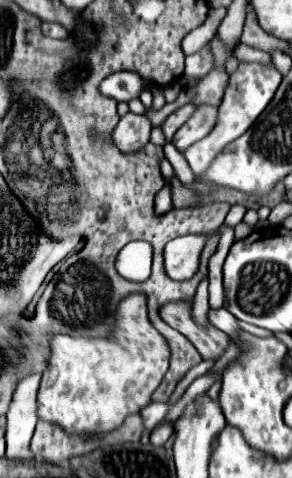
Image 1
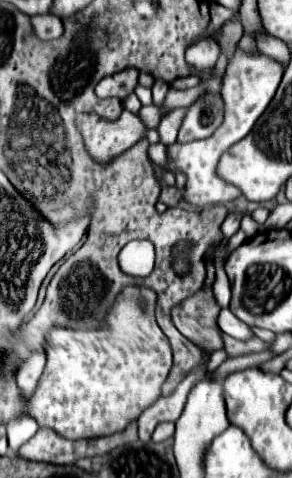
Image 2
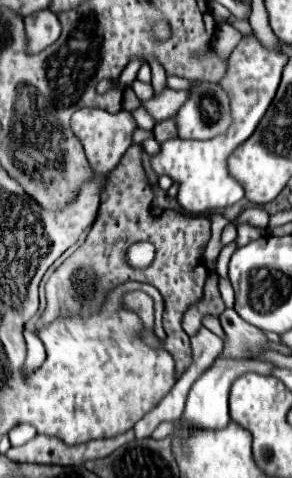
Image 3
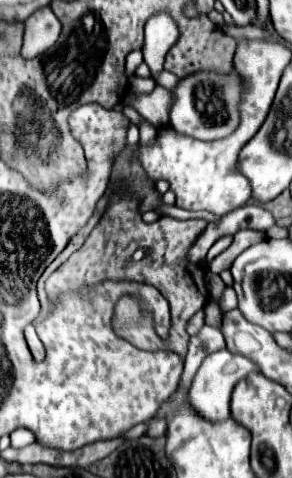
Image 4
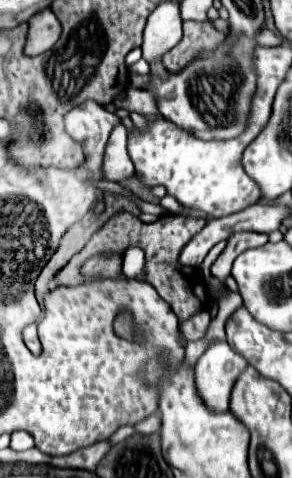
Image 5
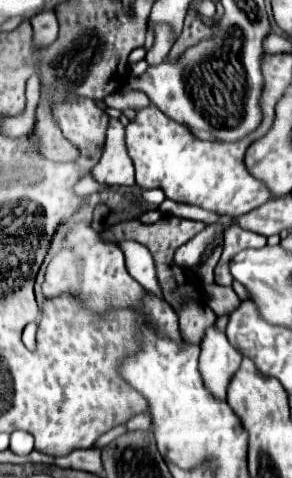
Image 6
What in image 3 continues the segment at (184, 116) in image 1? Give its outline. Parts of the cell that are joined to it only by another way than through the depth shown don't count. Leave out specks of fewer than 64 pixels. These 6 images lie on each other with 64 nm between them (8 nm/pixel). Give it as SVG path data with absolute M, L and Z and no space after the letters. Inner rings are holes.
M174 118L164 120L164 122L160 122L160 124L154 126L154 138L156 138L156 140L168 140L168 136L176 136Z

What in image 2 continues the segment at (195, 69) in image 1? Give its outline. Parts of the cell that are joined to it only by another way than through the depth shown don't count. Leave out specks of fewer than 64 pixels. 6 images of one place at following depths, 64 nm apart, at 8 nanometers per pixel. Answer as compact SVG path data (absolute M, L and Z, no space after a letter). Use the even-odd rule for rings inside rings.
M206 38L192 48L188 48L188 64L196 64L196 68L210 68L216 64L216 58L220 54L220 48L216 40Z

